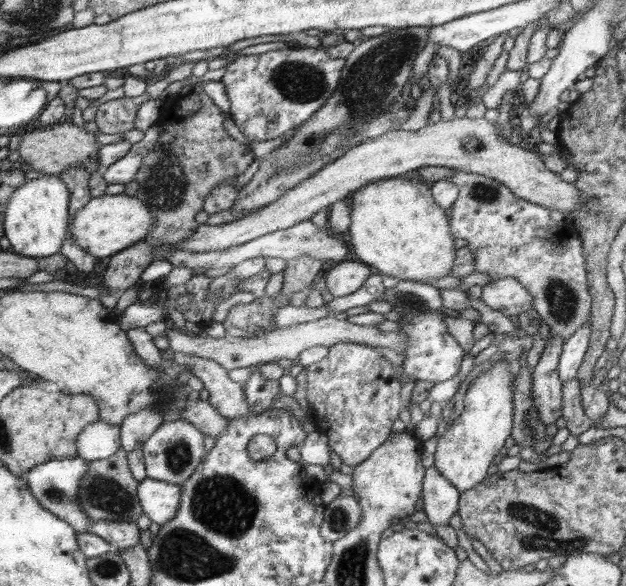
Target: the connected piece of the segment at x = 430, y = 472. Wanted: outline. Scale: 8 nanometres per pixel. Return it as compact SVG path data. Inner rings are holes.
M431 466L425 472L423 508L432 525L449 525L451 517L458 511L462 491L459 491L439 470Z

